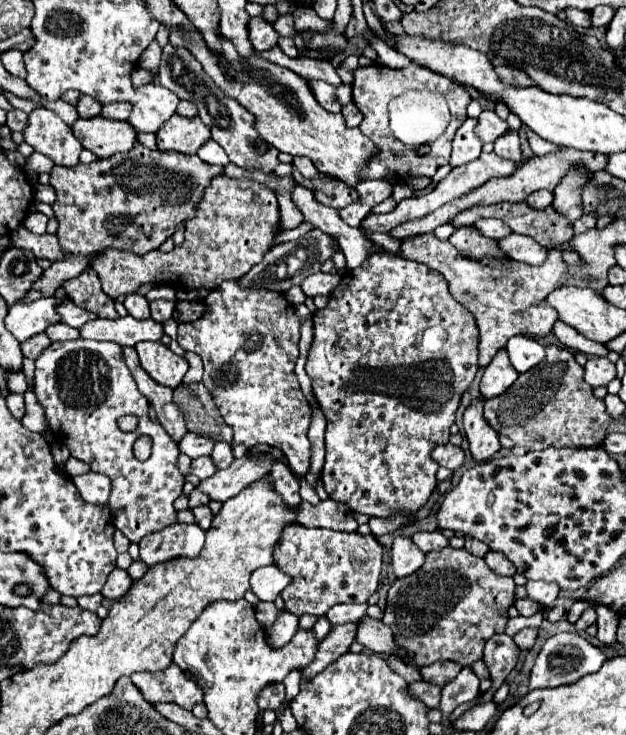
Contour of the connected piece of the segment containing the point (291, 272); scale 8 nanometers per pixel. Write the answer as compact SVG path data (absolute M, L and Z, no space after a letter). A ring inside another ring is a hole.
M312 229L296 241L274 245L266 253L262 263L254 265L250 269L250 273L246 273L244 277L238 279L238 287L268 289L268 291L276 291L276 293L286 293L286 289L290 289L290 285L300 285L304 281L304 277L308 277L312 273L320 273L322 263L332 259L332 255L338 251L338 249L334 249L334 245L336 245L334 237L322 233L320 229Z

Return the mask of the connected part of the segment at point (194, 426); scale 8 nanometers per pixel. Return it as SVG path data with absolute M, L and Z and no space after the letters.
M202 383L176 387L174 403L184 413L188 431L210 437L212 441L232 441L232 429L220 417L210 389L206 389Z

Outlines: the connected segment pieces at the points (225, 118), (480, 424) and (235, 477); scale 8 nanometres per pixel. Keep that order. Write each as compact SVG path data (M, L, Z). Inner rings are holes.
M166 45L162 49L162 63L160 63L160 85L176 93L180 99L192 99L198 105L200 119L212 129L212 139L224 147L224 151L230 157L230 163L244 167L244 169L260 169L264 173L274 173L274 167L280 165L278 159L278 149L274 149L270 143L266 143L258 131L252 125L252 115L232 97L226 97L214 81L204 73L202 65L186 51L186 49L176 49L172 45Z
M484 397L474 399L464 411L464 431L470 443L470 453L476 461L488 461L500 449L498 435L484 419Z
M266 455L266 457L242 457L232 461L232 465L228 469L218 469L214 473L214 477L208 477L204 481L200 481L198 489L202 493L206 493L210 499L214 501L228 501L232 497L236 497L246 485L252 485L252 481L262 479L272 465L274 457Z

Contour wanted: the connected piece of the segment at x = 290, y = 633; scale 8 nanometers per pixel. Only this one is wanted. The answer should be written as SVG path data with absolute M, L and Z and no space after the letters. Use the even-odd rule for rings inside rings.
M278 597L274 603L276 603L280 613L278 613L278 619L274 621L274 625L272 625L272 629L270 629L266 639L268 639L270 647L278 647L280 649L280 647L288 645L290 639L296 635L296 631L298 631L298 617L284 607L282 597Z

